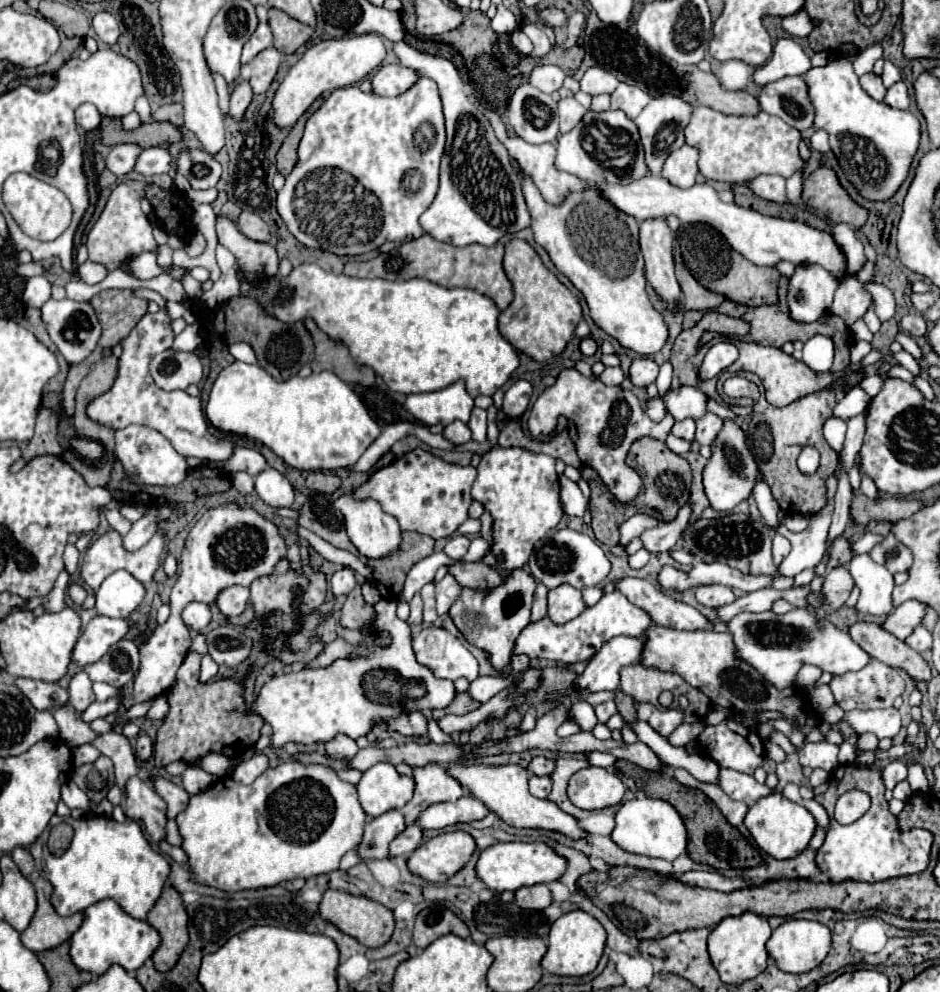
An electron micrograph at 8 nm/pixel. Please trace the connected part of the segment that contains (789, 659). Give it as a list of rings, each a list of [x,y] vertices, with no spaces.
[[[791,609],[785,615],[775,615],[773,611],[739,613],[727,623],[727,631],[733,635],[735,657],[757,669],[761,677],[777,689],[797,686],[797,673],[805,663],[841,675],[847,671],[859,671],[871,659],[847,631],[829,623],[825,615],[807,609]]]

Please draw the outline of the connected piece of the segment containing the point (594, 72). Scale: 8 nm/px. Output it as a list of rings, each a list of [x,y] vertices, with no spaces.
[[[591,67],[581,79],[581,91],[589,95],[601,95],[601,93],[611,95],[617,89],[617,85],[619,85],[617,77],[613,77],[609,71],[601,67]]]

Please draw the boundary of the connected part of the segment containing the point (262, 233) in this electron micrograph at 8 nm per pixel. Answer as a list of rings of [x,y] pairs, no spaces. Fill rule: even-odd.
[[[243,211],[241,217],[239,217],[239,221],[237,221],[237,227],[249,239],[255,239],[255,241],[269,241],[271,239],[267,223],[257,213]]]

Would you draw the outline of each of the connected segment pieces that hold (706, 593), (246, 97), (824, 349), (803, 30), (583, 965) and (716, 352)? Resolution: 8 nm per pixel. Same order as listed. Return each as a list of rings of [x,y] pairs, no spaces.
[[[701,585],[701,587],[697,587],[697,601],[703,603],[705,607],[715,609],[715,607],[733,603],[735,595],[725,585]]]
[[[237,81],[231,93],[231,103],[229,103],[229,113],[233,115],[233,119],[237,119],[237,115],[241,115],[245,107],[249,107],[251,97],[253,97],[251,85],[247,81]]]
[[[815,335],[803,347],[803,363],[811,371],[825,373],[825,371],[831,369],[833,353],[835,353],[833,341],[829,337],[825,337],[825,335]]]
[[[801,9],[799,13],[783,19],[783,29],[789,35],[795,35],[795,37],[807,37],[809,31],[813,29],[813,23],[809,23],[809,17],[805,15],[805,9]]]
[[[585,911],[565,913],[551,925],[549,945],[541,961],[541,967],[551,975],[587,975],[597,967],[605,949],[605,939],[607,939],[607,933],[593,915]]]
[[[717,343],[713,345],[703,363],[701,363],[701,369],[699,369],[699,379],[705,381],[705,379],[711,379],[711,377],[717,377],[723,369],[727,369],[731,363],[737,361],[737,347],[733,347],[731,343]]]

